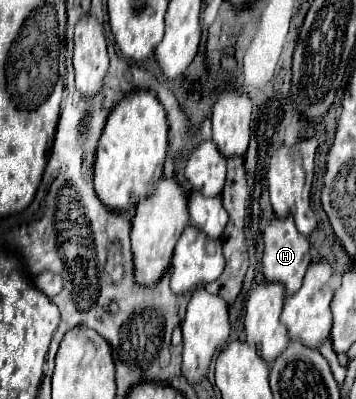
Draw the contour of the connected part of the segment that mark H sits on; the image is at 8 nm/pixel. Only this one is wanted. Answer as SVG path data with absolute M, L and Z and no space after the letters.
M285 216L285 218L275 218L263 232L263 240L265 240L265 252L263 252L263 274L267 280L273 282L281 282L287 290L287 294L297 292L297 288L301 288L303 276L307 266L311 264L311 246L309 240L305 236L301 236L293 224L293 216Z

